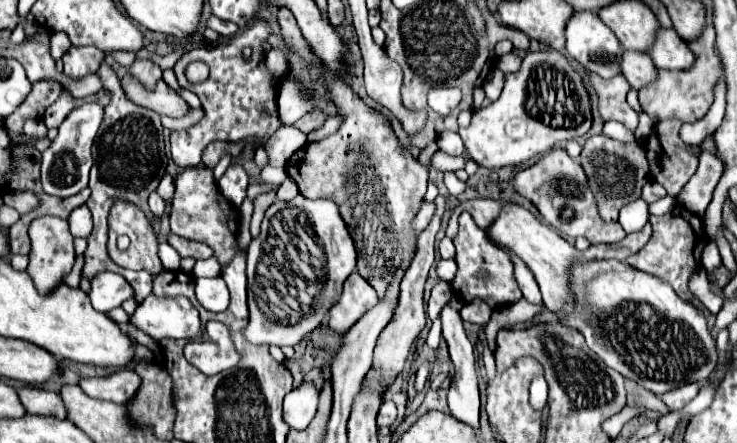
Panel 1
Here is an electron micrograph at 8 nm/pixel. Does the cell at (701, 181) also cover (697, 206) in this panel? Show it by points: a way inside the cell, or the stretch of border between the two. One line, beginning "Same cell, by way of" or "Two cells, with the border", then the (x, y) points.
Same cell, by way of (695, 198)

